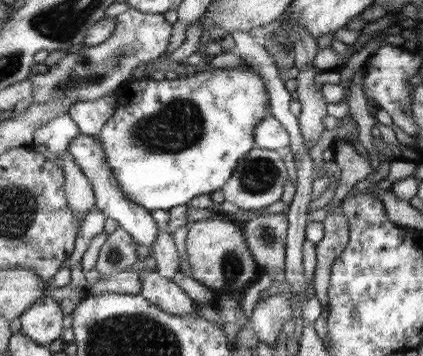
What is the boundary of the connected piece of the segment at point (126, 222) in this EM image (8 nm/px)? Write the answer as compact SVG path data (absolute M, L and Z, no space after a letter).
M81 134L67 146L67 151L73 155L75 163L81 167L86 178L91 182L95 194L95 205L104 213L105 218L116 220L120 227L131 233L136 243L146 245L151 250L160 230L156 227L156 222L149 210L130 202L129 198L125 197L114 178L110 165L107 165L101 142L97 138Z

